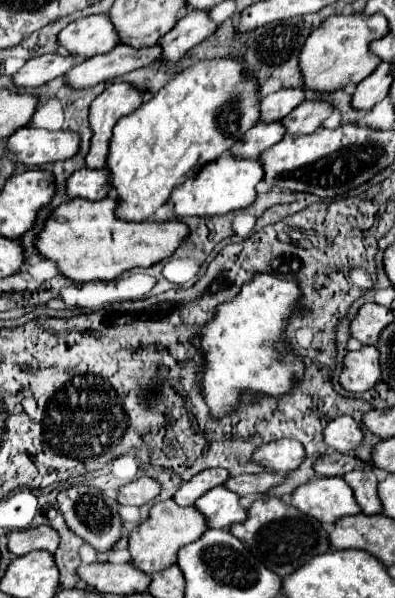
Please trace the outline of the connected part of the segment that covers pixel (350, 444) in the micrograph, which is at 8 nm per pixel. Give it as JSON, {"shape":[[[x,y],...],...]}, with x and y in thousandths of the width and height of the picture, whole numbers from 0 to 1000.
{"shape":[[[853,697],[838,704],[823,721],[823,741],[858,758],[889,758],[919,741],[919,721],[914,711],[899,707],[889,697]]]}

